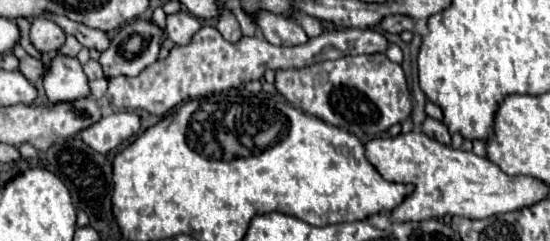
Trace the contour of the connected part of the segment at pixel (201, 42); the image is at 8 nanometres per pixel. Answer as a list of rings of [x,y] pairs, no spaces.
[[[204,25],[188,45],[174,45],[166,59],[158,59],[156,63],[148,65],[138,77],[110,79],[108,99],[116,107],[146,109],[156,117],[164,117],[168,111],[190,99],[240,87],[244,81],[260,79],[266,69],[276,71],[282,67],[306,67],[326,59],[340,59],[344,55],[384,53],[386,45],[386,37],[374,29],[330,29],[318,37],[308,39],[304,45],[292,47],[272,45],[262,39],[262,35],[242,37],[238,43],[226,43],[216,27]]]

